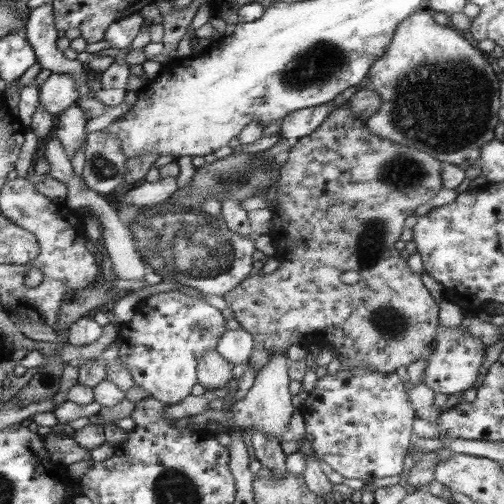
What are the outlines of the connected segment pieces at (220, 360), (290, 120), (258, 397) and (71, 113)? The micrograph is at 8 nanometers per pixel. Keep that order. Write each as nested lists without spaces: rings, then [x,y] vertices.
[[[207,350],[197,367],[197,381],[204,388],[222,388],[232,378],[232,363],[215,350]]]
[[[323,104],[317,107],[308,107],[292,112],[282,120],[279,134],[286,139],[296,138],[298,140],[313,134],[322,122],[331,114],[332,107]]]
[[[273,352],[270,354],[271,359],[264,368],[256,371],[254,384],[242,398],[238,400],[234,406],[223,414],[222,411],[216,409],[206,409],[192,416],[177,419],[175,426],[177,428],[189,428],[190,430],[199,430],[205,428],[208,422],[217,422],[222,426],[236,426],[246,431],[253,428],[256,432],[263,432],[266,436],[275,436],[280,440],[280,436],[284,436],[288,432],[288,423],[292,418],[292,394],[288,392],[288,382],[290,382],[288,370],[288,358],[284,352]]]
[[[73,104],[65,108],[64,112],[58,114],[58,126],[56,129],[56,138],[62,144],[64,151],[72,156],[80,147],[84,145],[86,139],[86,124],[88,122],[86,114],[80,109],[80,105]]]

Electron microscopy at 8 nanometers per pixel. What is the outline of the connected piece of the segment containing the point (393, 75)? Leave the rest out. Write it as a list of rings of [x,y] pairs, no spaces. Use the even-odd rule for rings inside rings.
[[[423,7],[404,20],[397,27],[393,42],[384,56],[373,62],[369,75],[372,77],[368,88],[382,97],[376,113],[366,118],[364,126],[368,132],[392,140],[398,144],[428,152],[440,162],[456,164],[467,168],[478,163],[480,149],[494,140],[494,129],[499,122],[500,81],[483,55],[463,37],[454,26],[438,25],[433,19],[433,12]]]

